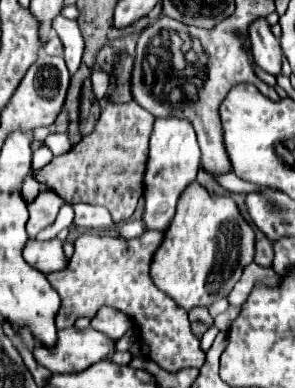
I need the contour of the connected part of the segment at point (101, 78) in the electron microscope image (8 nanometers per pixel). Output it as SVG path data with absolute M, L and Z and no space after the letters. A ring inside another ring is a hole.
M94 71L90 76L97 100L105 97L109 87L109 75L105 71Z

